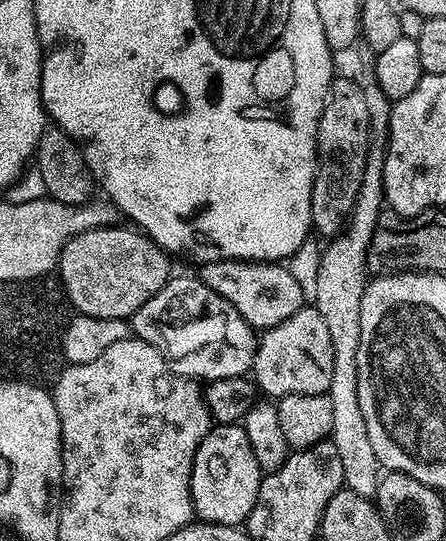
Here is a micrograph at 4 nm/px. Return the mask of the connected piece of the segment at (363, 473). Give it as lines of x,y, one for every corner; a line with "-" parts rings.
376,83
364,86
365,98
367,99
367,115
369,116
369,131
372,144
369,146
369,158
363,171
363,183
359,187
359,195
352,213
347,218
347,224
336,237
332,238
322,248
321,262
319,263
319,284
315,287
315,308
319,315
323,315
323,323
327,323
327,331
331,335
331,351
333,352
333,367
331,369
331,387
327,396
331,399
331,419
333,431
331,439
335,443
335,451
343,459
343,475
345,485
359,495
370,499
376,498
377,483
379,480
379,466
375,451
371,448
371,438
367,436
367,423
363,423
363,407
359,407
359,311
361,300
365,294
367,276
370,272
367,263
369,244
373,238
373,232
377,230
377,220
383,212
385,192
383,191
383,163
385,162
385,144
389,136
389,110
391,103
383,95
383,91

